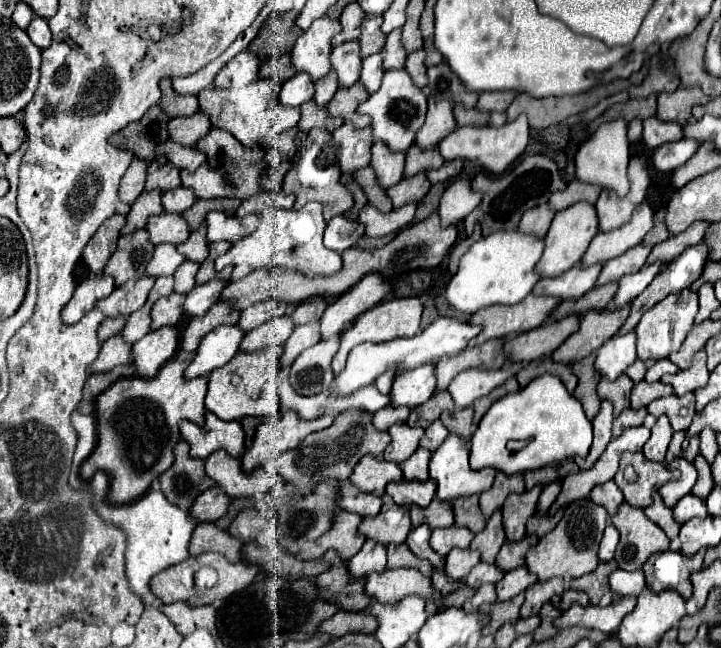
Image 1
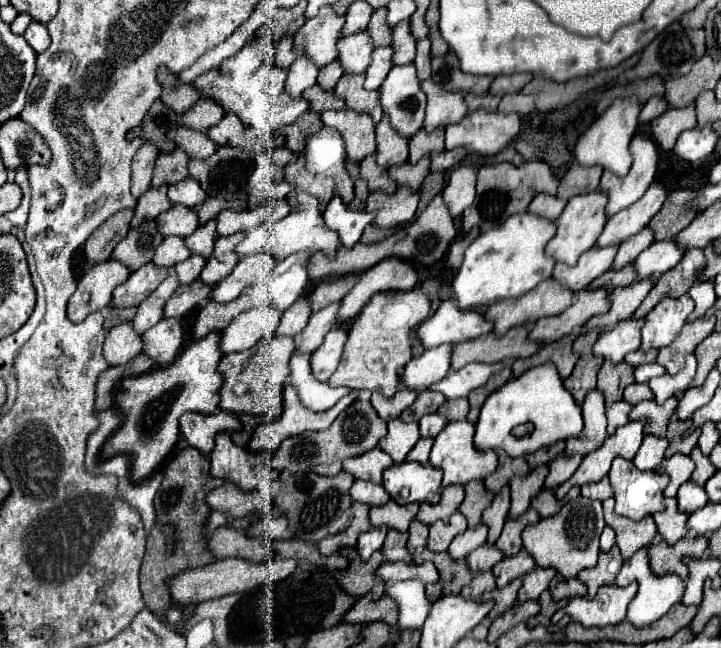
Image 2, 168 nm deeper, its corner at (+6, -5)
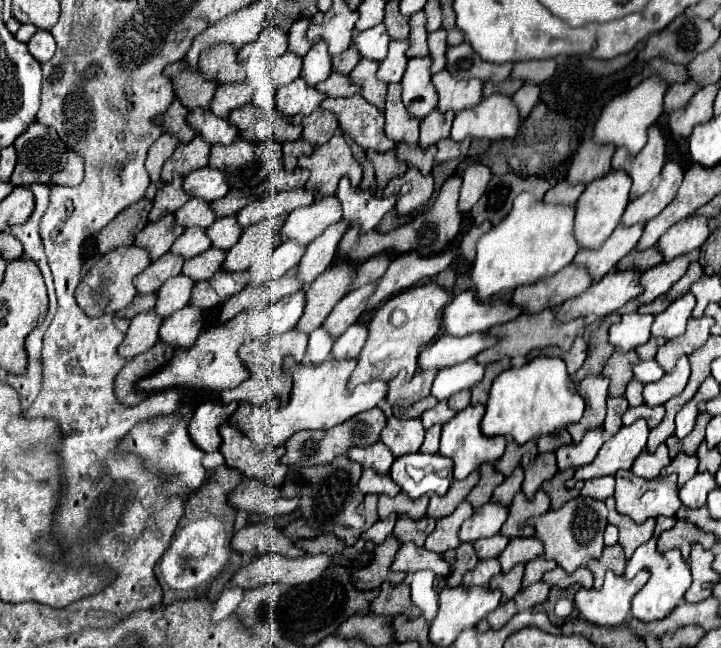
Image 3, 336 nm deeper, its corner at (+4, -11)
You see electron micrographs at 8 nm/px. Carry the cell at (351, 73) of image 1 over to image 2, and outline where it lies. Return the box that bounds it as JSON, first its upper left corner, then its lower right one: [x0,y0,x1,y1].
[338,32,374,74]

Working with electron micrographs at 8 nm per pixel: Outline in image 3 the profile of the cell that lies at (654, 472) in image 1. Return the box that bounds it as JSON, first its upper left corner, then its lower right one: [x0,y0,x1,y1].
[614,470,682,524]

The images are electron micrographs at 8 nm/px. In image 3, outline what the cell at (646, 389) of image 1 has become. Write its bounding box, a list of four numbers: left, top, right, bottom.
[624,380,644,406]

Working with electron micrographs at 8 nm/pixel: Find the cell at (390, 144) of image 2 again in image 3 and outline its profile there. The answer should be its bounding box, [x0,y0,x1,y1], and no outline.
[386,82,420,144]

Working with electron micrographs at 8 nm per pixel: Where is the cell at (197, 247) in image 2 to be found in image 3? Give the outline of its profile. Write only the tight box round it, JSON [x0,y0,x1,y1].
[208,216,244,250]

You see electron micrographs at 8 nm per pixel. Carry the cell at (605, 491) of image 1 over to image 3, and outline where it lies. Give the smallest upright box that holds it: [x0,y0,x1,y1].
[582,476,614,500]

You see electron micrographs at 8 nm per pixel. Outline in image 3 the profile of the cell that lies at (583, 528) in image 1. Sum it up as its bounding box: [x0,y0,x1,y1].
[532,496,608,572]

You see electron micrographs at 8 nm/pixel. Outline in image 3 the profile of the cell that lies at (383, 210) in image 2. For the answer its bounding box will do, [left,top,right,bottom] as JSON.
[384,168,434,214]

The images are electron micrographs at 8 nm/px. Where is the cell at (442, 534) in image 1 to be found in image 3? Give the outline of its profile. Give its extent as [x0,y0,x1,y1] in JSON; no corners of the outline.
[426,500,474,554]

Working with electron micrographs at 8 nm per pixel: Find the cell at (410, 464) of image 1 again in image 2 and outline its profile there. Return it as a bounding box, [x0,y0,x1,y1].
[406,438,432,464]

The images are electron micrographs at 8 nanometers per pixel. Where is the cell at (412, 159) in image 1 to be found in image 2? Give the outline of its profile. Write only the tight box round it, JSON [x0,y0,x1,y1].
[408,128,444,162]

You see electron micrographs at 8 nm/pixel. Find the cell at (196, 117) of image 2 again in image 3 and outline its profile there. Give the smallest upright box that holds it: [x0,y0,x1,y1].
[210,82,254,118]

